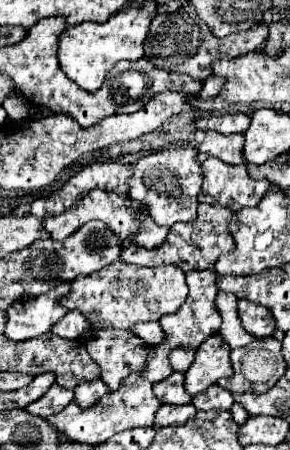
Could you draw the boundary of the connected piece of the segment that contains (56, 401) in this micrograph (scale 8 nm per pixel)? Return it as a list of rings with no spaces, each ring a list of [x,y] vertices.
[[[54,383],[46,391],[46,395],[42,395],[38,401],[30,403],[30,407],[26,411],[32,415],[38,415],[38,417],[50,417],[54,413],[60,413],[72,399],[74,399],[74,391],[68,391]]]

